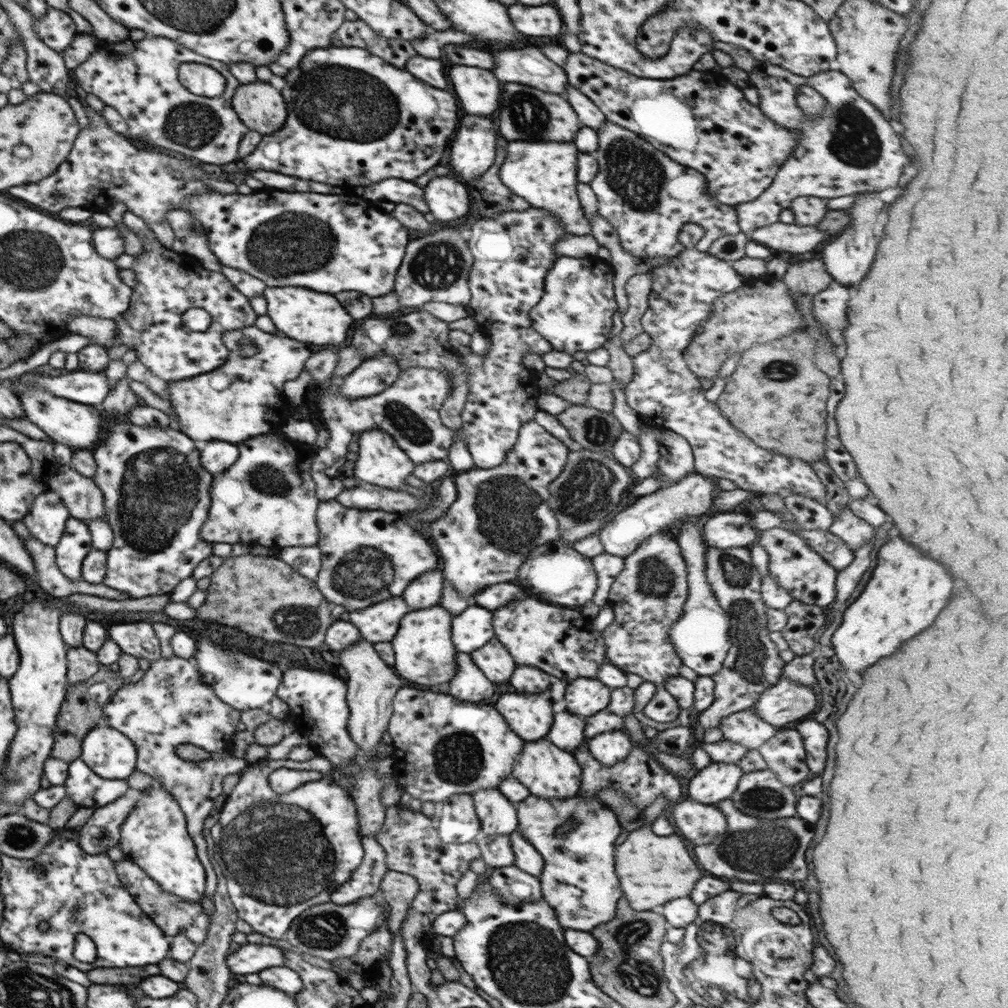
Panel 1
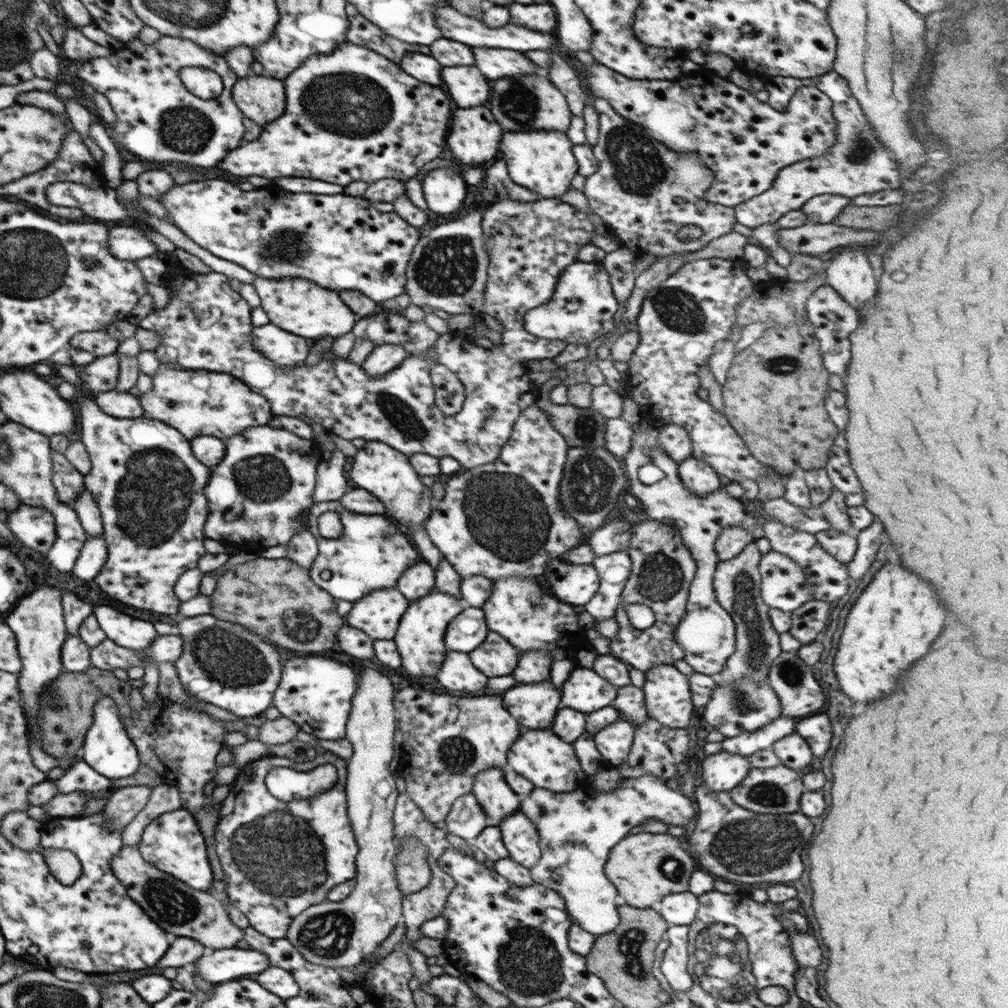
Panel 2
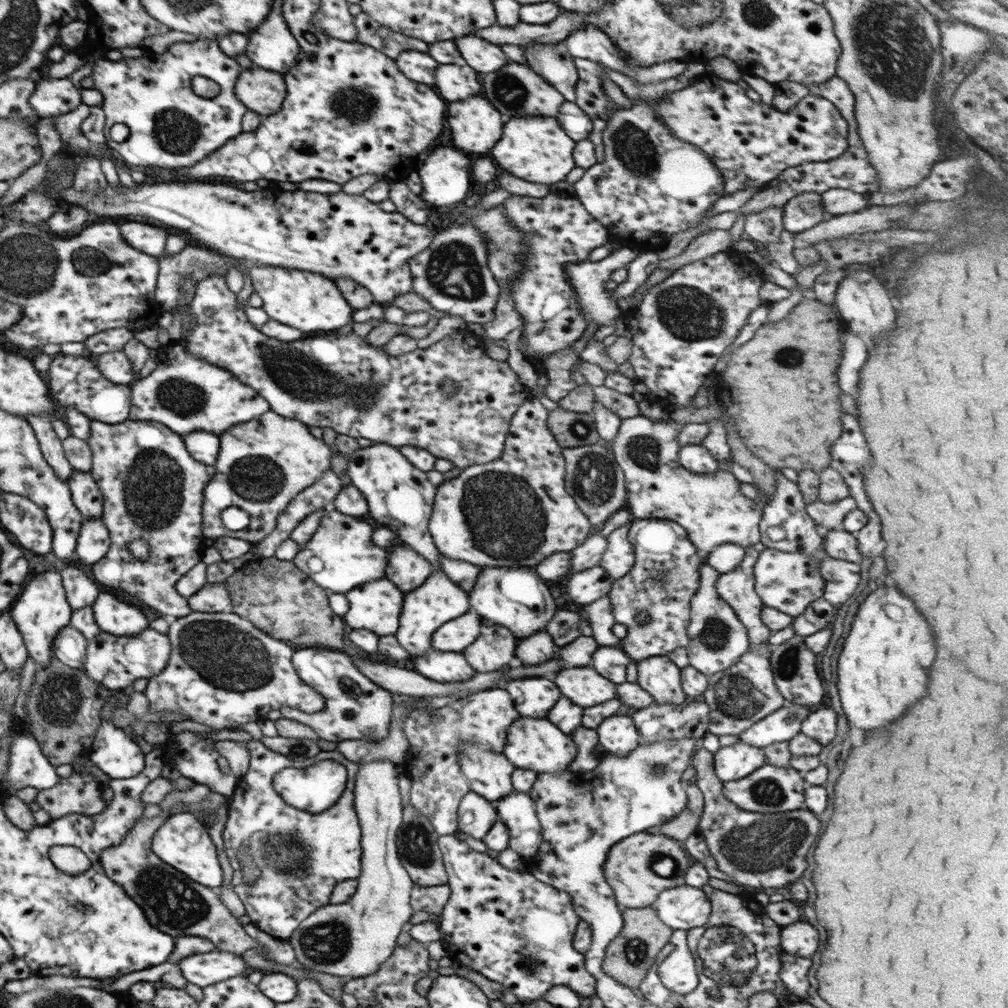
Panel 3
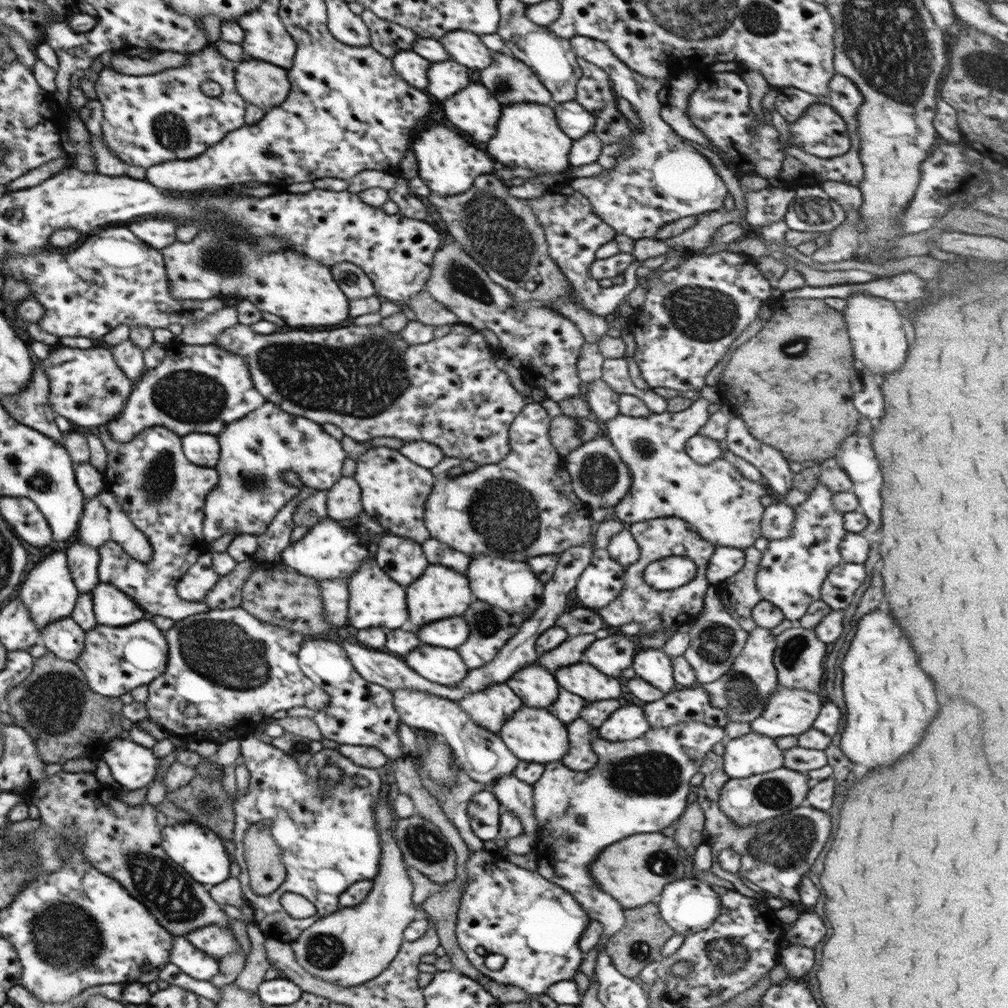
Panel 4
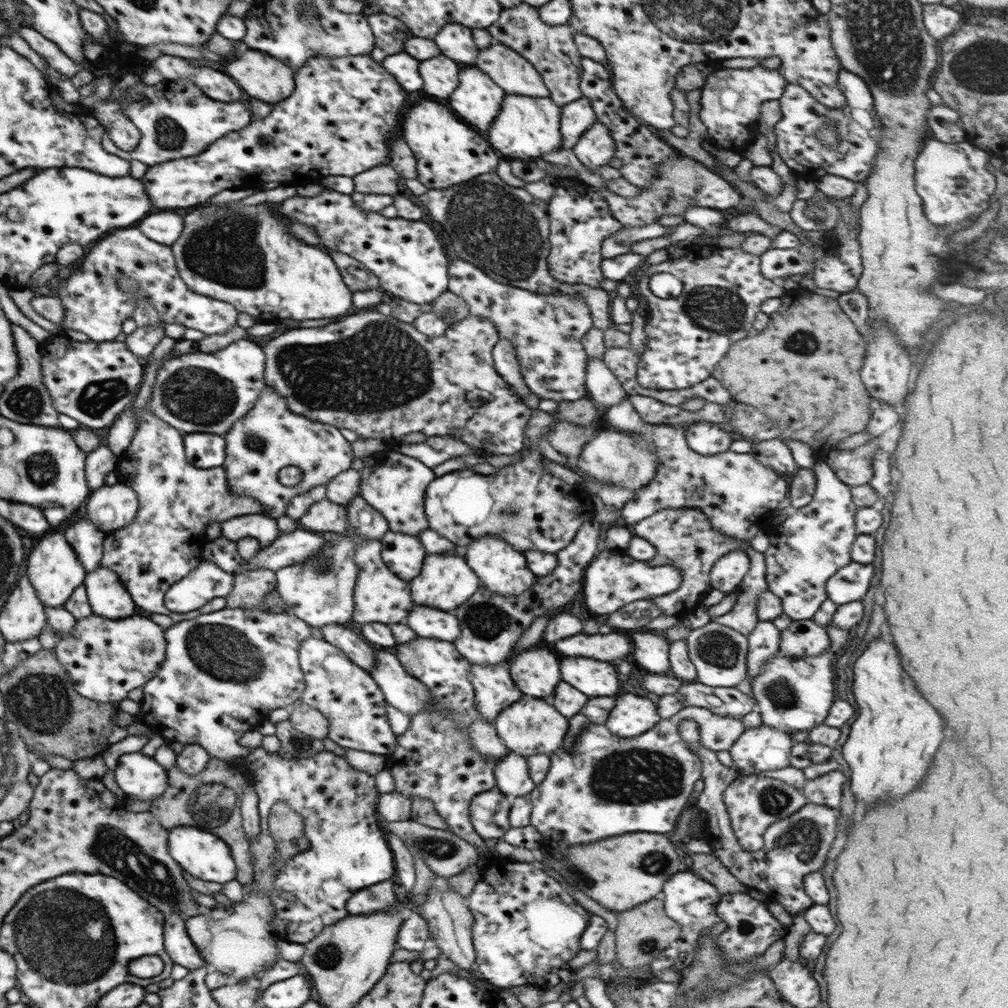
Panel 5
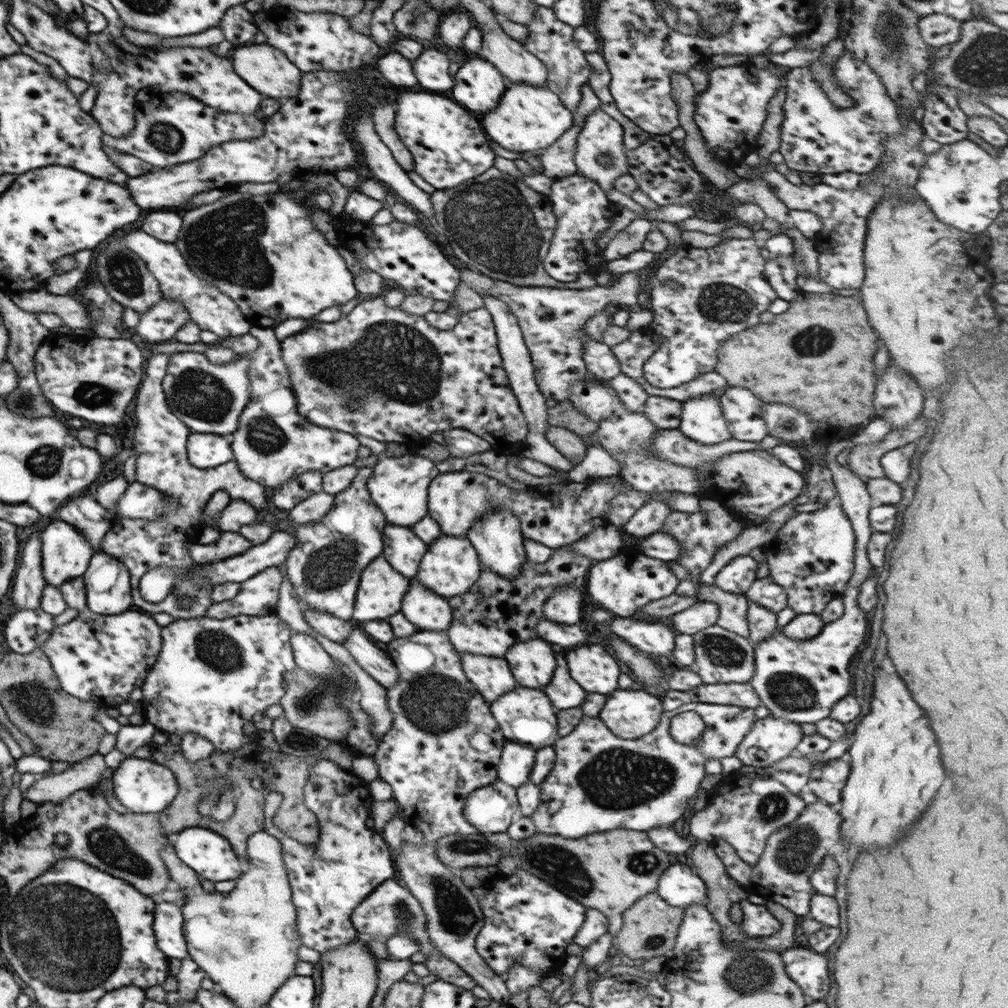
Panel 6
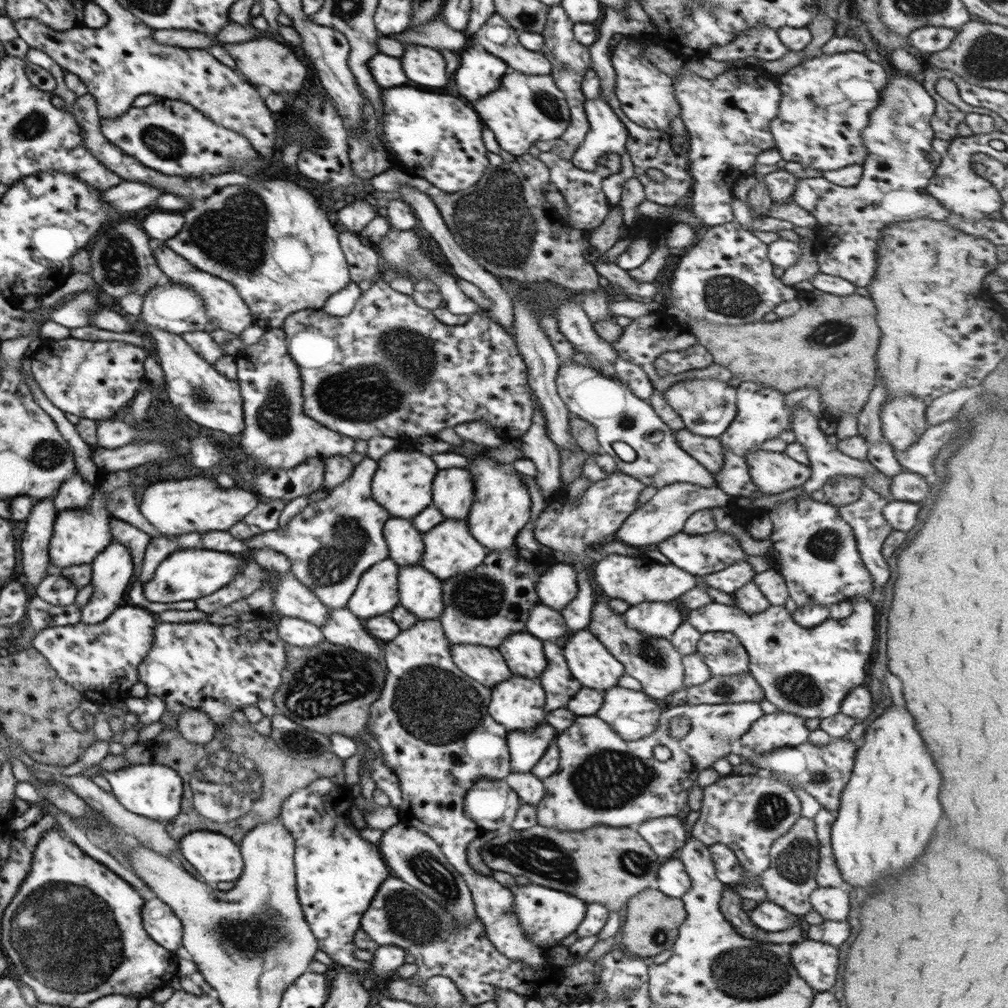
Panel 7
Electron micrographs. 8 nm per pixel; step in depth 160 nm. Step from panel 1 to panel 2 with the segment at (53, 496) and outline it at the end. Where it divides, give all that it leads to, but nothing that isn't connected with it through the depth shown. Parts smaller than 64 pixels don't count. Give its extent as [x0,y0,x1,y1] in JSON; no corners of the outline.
[6,503,56,554]

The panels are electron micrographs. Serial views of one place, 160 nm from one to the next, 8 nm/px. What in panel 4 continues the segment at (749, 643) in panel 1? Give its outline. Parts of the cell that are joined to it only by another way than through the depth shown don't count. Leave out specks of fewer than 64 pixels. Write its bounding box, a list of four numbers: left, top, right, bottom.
[715,546,761,632]

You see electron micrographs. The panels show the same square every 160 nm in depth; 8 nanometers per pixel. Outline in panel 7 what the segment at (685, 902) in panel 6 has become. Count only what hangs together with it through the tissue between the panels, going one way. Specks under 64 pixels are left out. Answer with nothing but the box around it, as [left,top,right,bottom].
[657,858,691,898]

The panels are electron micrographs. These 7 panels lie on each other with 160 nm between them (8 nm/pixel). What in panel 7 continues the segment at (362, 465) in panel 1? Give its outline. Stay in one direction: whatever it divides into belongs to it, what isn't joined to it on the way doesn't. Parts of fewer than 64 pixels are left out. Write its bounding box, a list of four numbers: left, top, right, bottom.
[370,448,438,519]

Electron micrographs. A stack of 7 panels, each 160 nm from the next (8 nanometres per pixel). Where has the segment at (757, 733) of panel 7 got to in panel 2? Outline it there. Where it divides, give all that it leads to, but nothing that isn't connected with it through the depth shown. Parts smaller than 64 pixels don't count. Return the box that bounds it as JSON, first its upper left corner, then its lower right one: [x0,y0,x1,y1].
[701,750,751,792]

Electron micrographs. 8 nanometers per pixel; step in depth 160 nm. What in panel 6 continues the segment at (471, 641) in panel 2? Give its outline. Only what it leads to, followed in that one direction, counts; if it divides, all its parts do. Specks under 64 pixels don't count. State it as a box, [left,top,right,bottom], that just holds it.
[401,579,451,631]

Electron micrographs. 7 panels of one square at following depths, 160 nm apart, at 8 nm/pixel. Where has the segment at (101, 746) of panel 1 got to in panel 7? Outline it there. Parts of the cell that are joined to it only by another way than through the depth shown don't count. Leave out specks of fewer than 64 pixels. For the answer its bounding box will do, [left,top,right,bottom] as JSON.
[97,764,182,824]

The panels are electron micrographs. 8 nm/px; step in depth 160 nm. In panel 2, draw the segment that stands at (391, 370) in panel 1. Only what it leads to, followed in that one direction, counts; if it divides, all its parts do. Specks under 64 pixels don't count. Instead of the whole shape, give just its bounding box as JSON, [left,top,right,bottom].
[360,344,406,378]

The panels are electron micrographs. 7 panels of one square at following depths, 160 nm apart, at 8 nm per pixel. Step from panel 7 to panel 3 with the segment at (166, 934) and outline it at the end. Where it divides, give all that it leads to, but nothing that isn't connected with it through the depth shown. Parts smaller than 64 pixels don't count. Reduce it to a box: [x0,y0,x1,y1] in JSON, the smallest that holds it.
[178,948,249,989]

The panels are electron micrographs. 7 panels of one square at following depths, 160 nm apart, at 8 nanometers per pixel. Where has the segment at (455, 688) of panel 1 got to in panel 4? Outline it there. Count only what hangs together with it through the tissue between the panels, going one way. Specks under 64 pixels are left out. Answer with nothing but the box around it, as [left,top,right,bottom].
[401,643,468,688]

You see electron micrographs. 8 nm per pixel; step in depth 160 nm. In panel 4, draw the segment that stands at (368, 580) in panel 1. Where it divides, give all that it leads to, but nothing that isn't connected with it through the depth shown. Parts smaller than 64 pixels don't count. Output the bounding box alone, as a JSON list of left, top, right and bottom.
[277,517,374,581]

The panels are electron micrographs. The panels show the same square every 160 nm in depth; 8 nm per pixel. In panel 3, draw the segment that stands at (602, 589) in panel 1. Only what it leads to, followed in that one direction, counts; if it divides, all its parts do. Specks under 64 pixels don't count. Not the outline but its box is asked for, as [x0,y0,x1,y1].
[581,524,635,646]

